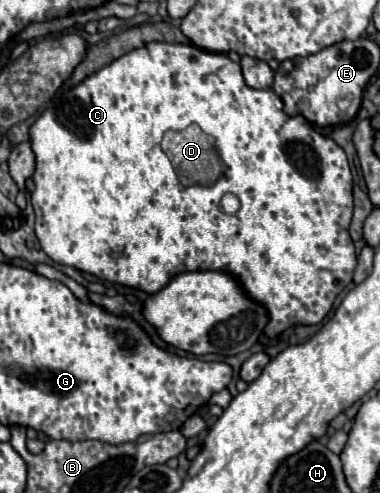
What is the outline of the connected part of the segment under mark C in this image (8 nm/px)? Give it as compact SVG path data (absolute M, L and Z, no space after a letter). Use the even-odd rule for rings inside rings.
M149 43L141 49L135 49L113 63L105 65L97 73L85 77L79 85L71 87L69 91L61 91L59 97L55 97L49 107L39 115L39 119L29 127L31 135L31 149L35 153L35 173L33 173L33 183L35 189L31 193L31 203L35 211L35 235L41 243L41 249L61 265L75 267L79 271L97 275L101 279L109 279L113 283L121 283L133 289L141 289L145 293L157 293L163 289L169 279L177 271L227 271L233 273L235 277L241 279L241 285L245 287L247 295L259 303L265 303L269 311L269 325L265 327L265 333L269 337L279 335L291 325L301 325L301 323L319 323L327 311L331 309L335 297L339 291L343 291L351 279L353 279L353 269L355 269L355 247L353 241L349 239L349 223L353 217L353 193L351 193L351 169L347 163L345 151L329 137L323 137L317 133L301 115L289 117L283 111L281 99L271 91L259 91L251 89L243 75L241 75L241 65L231 61L227 55L221 53L209 53L203 51L195 45L177 45L177 43ZM191 123L197 123L207 135L215 139L215 151L225 163L225 173L219 177L213 185L181 185L177 179L175 169L171 167L169 157L161 151L161 139L165 131L183 131ZM233 193L241 207L237 213L227 215L219 209L219 201L223 195Z

